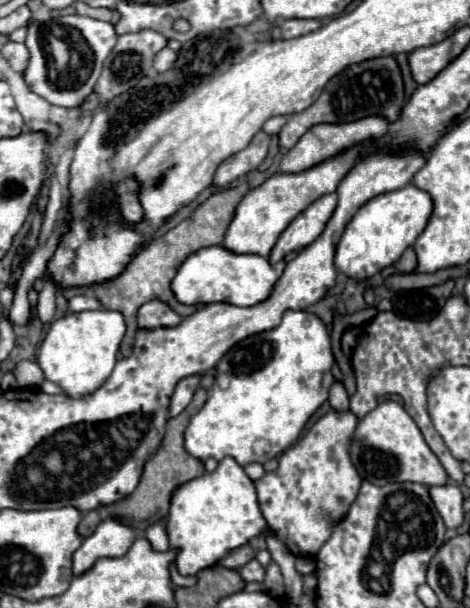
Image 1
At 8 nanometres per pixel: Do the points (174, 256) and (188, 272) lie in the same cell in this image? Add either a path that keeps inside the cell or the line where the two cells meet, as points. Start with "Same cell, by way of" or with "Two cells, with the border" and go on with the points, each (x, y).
Two cells, with the border (200, 306), (180, 304), (170, 290), (171, 281), (176, 275), (178, 268), (182, 265), (182, 262), (190, 254), (208, 246), (223, 245)

